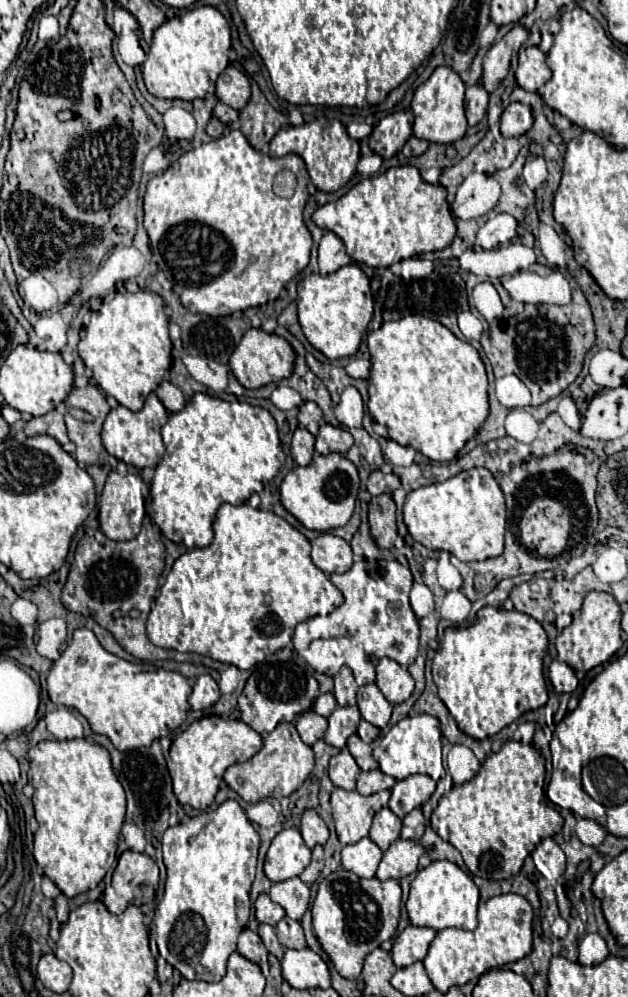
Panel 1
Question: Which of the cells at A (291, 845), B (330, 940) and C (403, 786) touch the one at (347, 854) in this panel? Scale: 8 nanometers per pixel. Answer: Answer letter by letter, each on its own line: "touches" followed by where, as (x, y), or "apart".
A: apart
B: touches (357, 875)
C: apart

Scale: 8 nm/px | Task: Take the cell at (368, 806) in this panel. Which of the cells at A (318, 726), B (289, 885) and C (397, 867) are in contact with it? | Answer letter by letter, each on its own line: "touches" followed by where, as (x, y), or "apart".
A: apart
B: apart
C: apart

